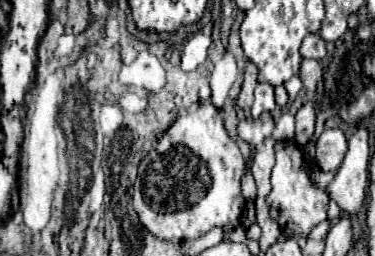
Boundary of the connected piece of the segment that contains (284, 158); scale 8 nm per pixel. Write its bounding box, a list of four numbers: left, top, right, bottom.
[265,140,327,238]

